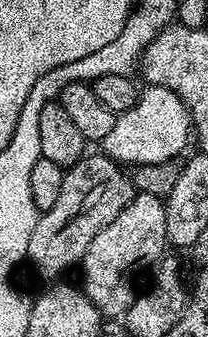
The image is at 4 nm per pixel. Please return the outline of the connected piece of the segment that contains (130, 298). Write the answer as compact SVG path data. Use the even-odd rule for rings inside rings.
M136 193L129 205L113 221L106 223L106 227L94 235L90 247L86 247L86 255L78 266L79 284L87 304L89 301L94 308L101 309L105 318L116 319L128 312L138 295L137 290L132 290L132 280L139 275L143 265L155 266L165 256L164 247L169 244L166 215L165 202L161 198Z

